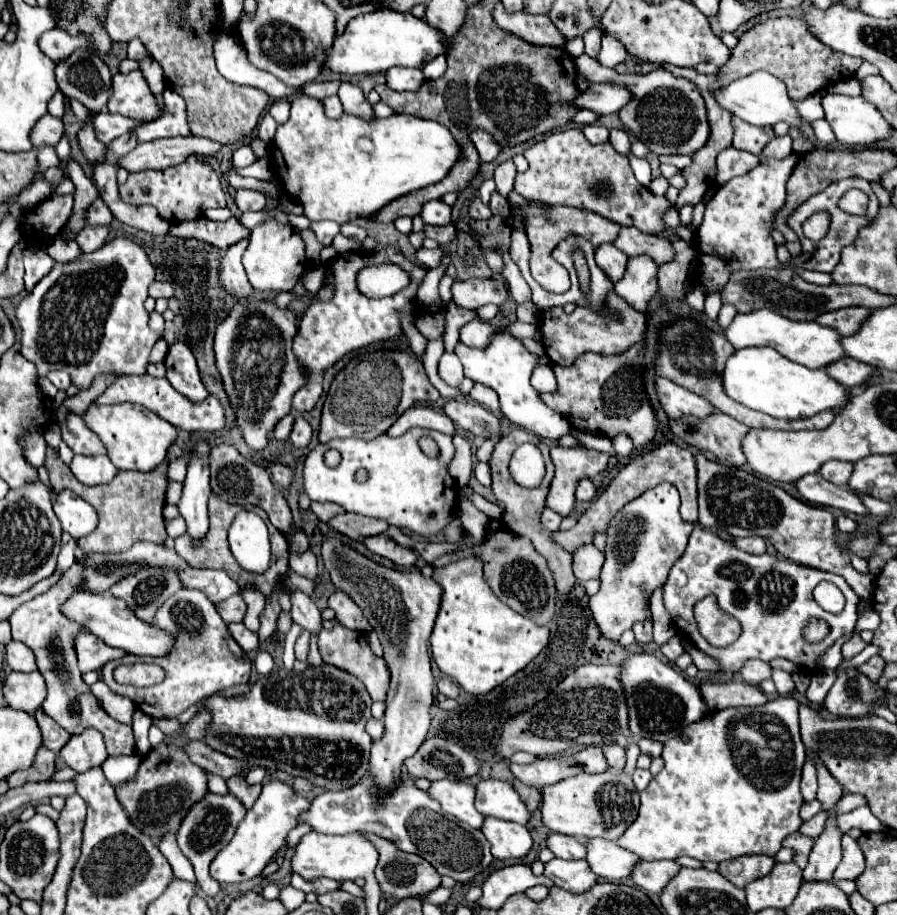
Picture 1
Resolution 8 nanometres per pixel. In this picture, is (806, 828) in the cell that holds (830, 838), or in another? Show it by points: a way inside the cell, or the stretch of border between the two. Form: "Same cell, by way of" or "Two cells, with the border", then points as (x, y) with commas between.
Two cells, with the border (814, 840), (817, 839), (817, 837), (824, 831), (828, 818), (831, 818), (832, 816)

